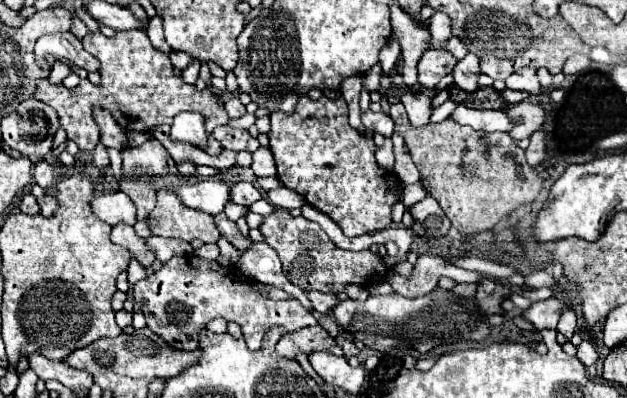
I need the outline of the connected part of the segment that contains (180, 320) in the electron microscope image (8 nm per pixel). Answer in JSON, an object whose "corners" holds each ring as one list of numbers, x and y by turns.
{"corners":[[196,255,172,257,162,265,160,271,154,271,146,279,138,281,132,295,144,313,148,327,168,345,186,351,198,349,198,331,216,317,238,323,250,351,258,351,262,347,262,339,272,327,296,331,318,323,314,315,306,311,296,299,274,301,268,297,268,289,258,289,258,283,246,279,234,265,224,267,218,261,202,261]]}

